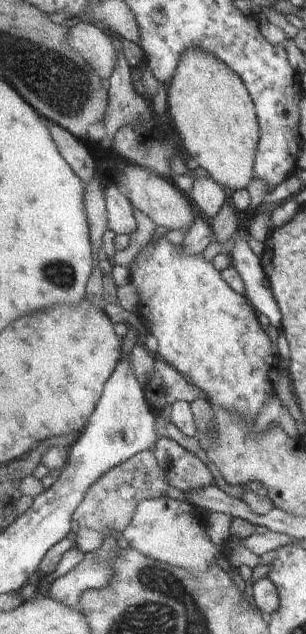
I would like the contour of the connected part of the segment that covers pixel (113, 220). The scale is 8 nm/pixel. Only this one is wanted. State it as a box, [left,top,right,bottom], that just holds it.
[105,184,138,236]

